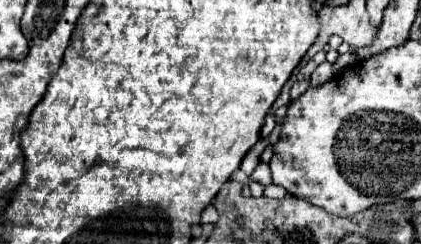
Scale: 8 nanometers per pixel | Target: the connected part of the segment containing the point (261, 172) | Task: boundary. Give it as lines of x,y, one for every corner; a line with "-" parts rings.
259,163
257,169
251,173
251,179
261,183
261,185
269,185
271,183
271,173
269,173
269,167
265,163

